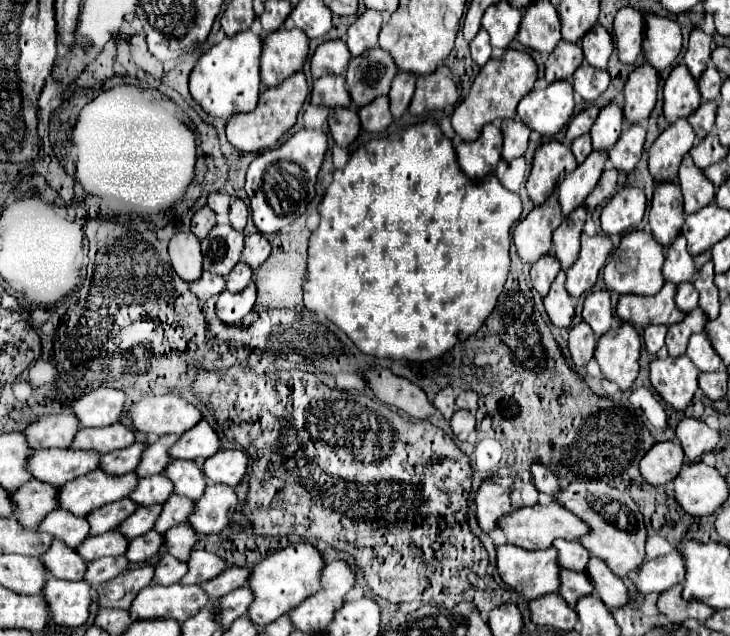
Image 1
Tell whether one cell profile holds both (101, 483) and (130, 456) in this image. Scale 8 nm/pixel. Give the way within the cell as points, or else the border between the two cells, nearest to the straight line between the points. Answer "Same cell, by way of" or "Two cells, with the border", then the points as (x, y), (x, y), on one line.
Two cells, with the border (101, 469), (105, 470), (105, 473), (117, 475), (132, 473), (133, 471), (136, 471)

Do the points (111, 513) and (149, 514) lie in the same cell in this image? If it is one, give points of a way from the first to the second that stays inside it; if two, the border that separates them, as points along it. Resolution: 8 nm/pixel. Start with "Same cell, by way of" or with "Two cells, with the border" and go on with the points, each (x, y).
Two cells, with the border (117, 529), (118, 526), (120, 526), (120, 524), (124, 522), (126, 518), (129, 518), (132, 514), (134, 514), (134, 512), (139, 507)

